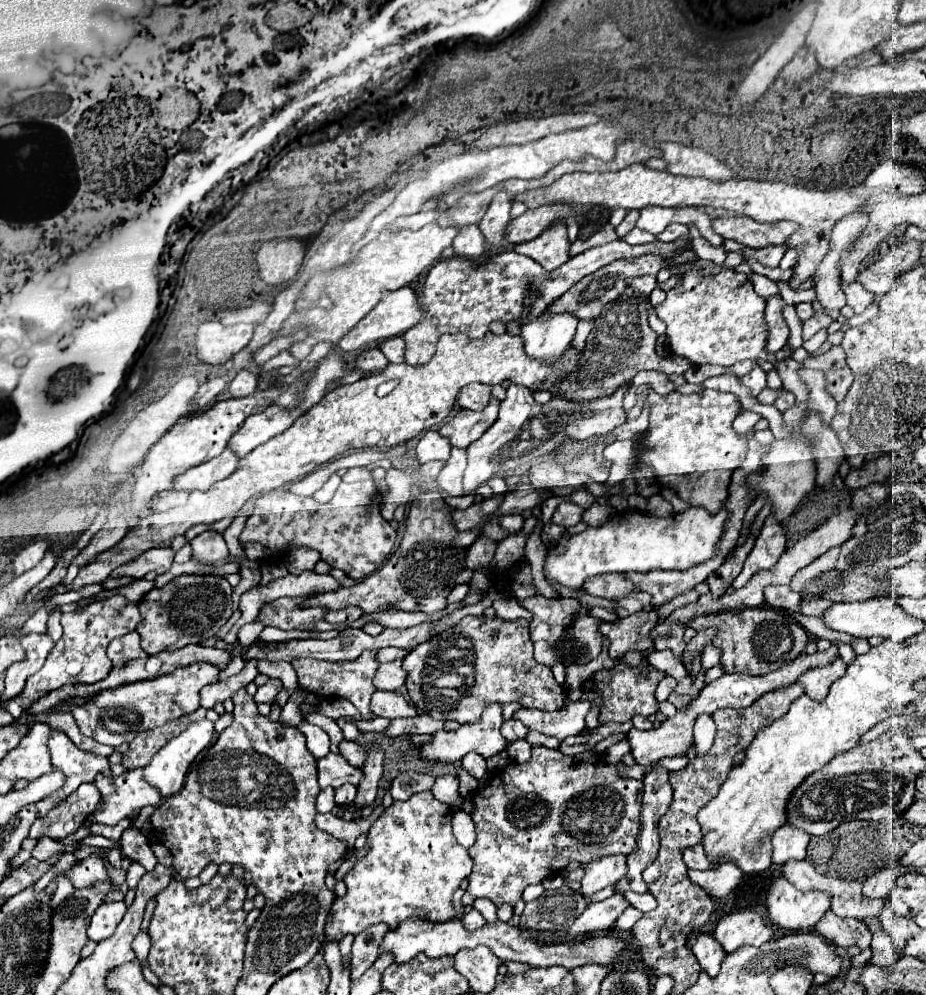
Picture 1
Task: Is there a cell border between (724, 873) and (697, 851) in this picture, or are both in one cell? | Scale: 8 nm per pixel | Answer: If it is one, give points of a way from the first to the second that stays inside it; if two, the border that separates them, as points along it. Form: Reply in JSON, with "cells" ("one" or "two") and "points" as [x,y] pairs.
{"cells":"two","points":[[688,869],[697,869],[705,871],[710,870],[712,867],[714,867]]}

